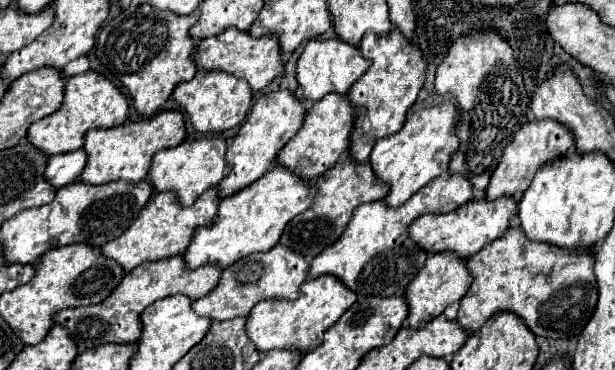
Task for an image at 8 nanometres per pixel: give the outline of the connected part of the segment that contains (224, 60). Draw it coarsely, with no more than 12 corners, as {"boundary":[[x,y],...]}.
{"boundary":[[226,29],[202,39],[196,65],[246,79],[252,91],[284,73],[276,35]]}

